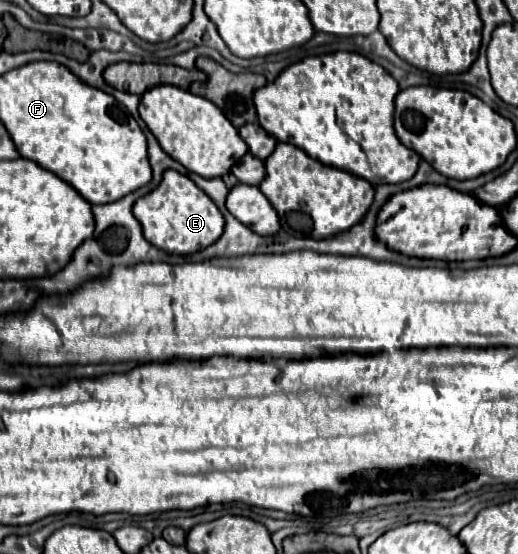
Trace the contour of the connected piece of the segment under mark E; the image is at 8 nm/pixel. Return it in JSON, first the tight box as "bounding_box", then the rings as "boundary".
{"bounding_box":[133,170,225,254],"boundary":[[[165,170],[161,184],[133,204],[133,214],[143,226],[147,242],[169,254],[191,254],[207,248],[223,234],[225,224],[213,200],[177,170]]]}

